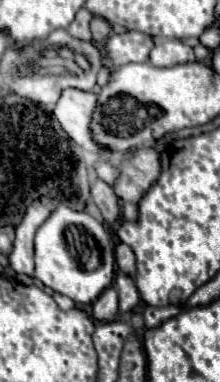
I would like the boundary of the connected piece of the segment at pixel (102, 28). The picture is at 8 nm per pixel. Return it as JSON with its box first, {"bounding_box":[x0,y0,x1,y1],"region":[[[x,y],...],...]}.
{"bounding_box":[90,16,112,42],"region":[[[94,16],[94,18],[92,18],[90,30],[92,30],[92,40],[94,40],[94,42],[106,40],[106,38],[110,36],[110,32],[112,32],[110,24],[108,24],[104,18],[100,18],[100,16]]]}

